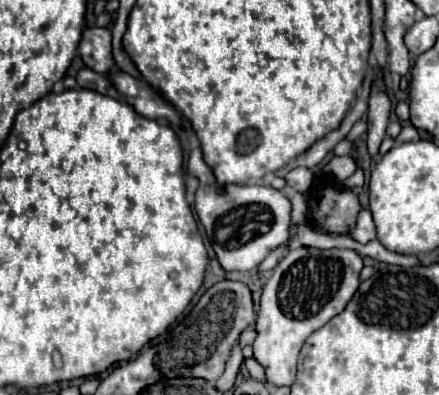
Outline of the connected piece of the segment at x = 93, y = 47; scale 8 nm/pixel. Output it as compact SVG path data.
M89 27L83 31L79 43L79 55L83 63L97 71L107 73L113 69L113 55L111 55L111 31L105 27Z

